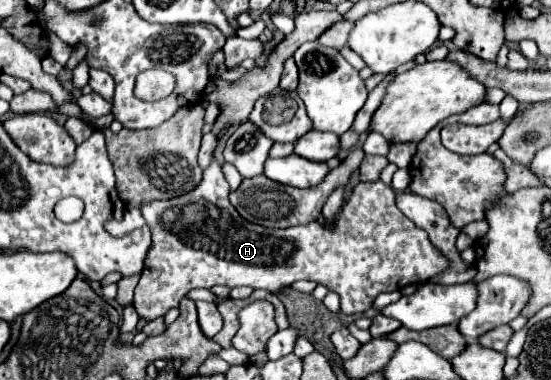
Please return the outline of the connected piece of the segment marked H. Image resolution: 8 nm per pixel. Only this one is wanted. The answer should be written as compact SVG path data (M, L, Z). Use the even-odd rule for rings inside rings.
M213 160L195 190L171 200L155 200L141 206L141 214L153 234L153 244L147 254L145 270L135 288L133 300L133 306L141 320L155 320L159 316L165 316L171 308L177 308L183 296L193 288L251 286L279 292L297 280L315 280L317 284L327 286L331 292L337 292L341 298L343 314L365 314L373 308L373 302L381 292L399 290L399 280L401 288L407 284L421 284L447 266L447 260L433 248L427 234L417 228L407 216L403 216L395 206L395 192L383 180L359 182L353 188L349 200L335 216L333 232L325 230L319 222L285 230L271 230L251 224L239 216L227 196L229 184L221 172L221 166L217 164L217 160Z

